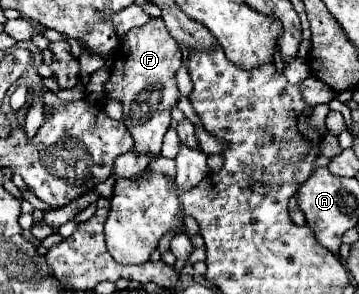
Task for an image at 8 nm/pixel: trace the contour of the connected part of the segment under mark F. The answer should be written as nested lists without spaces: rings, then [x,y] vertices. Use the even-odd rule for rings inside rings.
[[[151,18],[145,26],[125,34],[115,50],[111,76],[105,84],[105,94],[123,104],[125,126],[133,134],[139,154],[161,154],[161,142],[171,126],[171,108],[179,100],[175,74],[181,68],[181,50],[165,28],[163,18]]]

